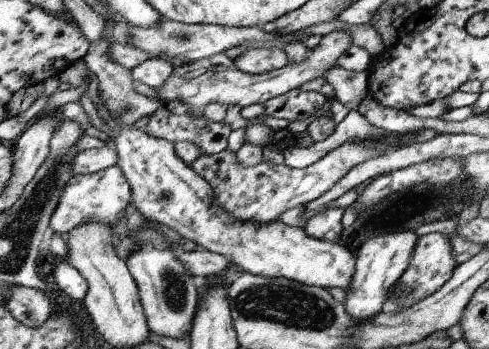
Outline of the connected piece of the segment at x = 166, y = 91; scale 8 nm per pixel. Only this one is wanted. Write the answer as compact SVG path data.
M338 30L321 36L317 46L306 53L305 58L297 64L287 64L281 69L276 69L265 74L251 75L243 73L235 68L232 60L226 58L223 53L215 54L207 58L190 61L186 64L173 67L169 80L163 82L161 88L155 88L161 103L169 100L179 100L187 104L192 110L201 111L207 104L219 102L223 107L239 106L246 107L251 104L264 104L289 90L298 89L300 85L316 78L323 78L327 70L337 65L338 57L347 48L352 46L352 38L349 32Z

